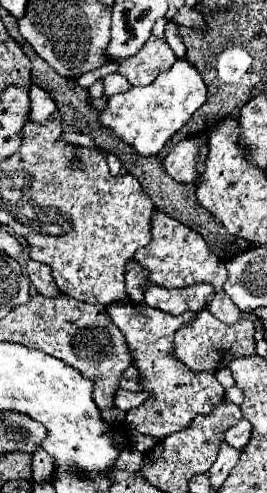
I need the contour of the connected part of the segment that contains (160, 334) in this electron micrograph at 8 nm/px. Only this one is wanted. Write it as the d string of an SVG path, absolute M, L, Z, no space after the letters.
M125 301L125 305L109 305L107 313L125 335L133 357L133 365L139 371L135 379L121 377L119 385L129 391L129 381L145 381L143 391L151 393L139 407L127 411L125 427L129 433L141 433L161 441L167 435L185 429L197 415L209 415L213 407L225 401L225 389L215 379L213 371L191 371L175 357L173 335L183 325L191 323L197 313L185 311L181 315L171 315L133 301Z

